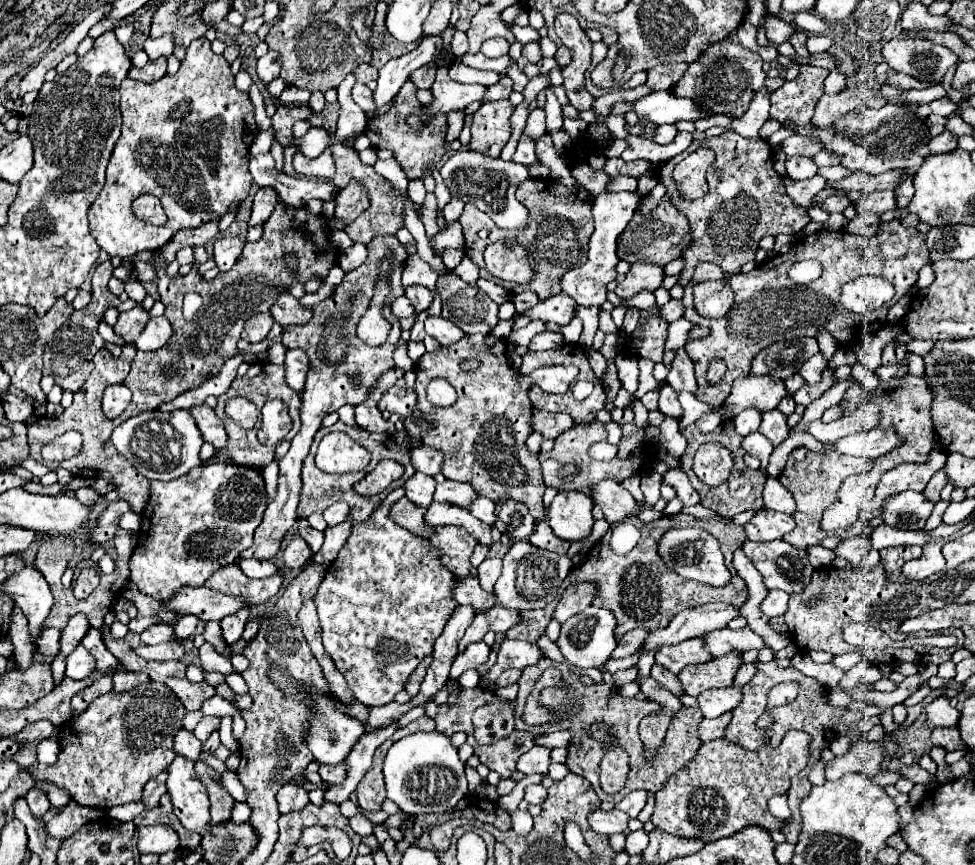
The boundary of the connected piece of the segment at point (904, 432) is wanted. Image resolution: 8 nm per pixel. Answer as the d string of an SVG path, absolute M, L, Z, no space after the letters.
M909 372L901 378L895 376L891 380L879 380L879 386L873 392L867 392L865 386L855 376L851 376L849 382L851 382L851 386L847 388L845 398L841 400L841 408L843 408L841 416L851 416L861 402L871 400L879 406L879 426L877 428L885 430L885 428L889 428L889 422L891 422L891 428L897 432L897 436L903 442L901 446L897 446L891 452L877 458L873 464L873 472L883 474L883 472L887 472L893 466L899 466L903 462L927 462L927 456L933 450L933 424L929 422L933 396L927 390L927 382L919 376L909 374Z

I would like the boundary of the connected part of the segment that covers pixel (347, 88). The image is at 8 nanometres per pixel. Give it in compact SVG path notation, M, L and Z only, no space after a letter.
M349 74L339 86L337 86L337 94L339 94L339 122L337 122L337 136L339 138L347 138L347 136L359 136L365 126L367 126L367 118L365 112L353 102L351 98L351 88L355 86L355 76Z

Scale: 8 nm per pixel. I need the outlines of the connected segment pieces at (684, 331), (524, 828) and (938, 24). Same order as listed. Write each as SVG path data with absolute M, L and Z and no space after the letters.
M679 318L679 320L671 322L669 324L669 334L667 334L667 350L681 348L685 344L691 328L693 328L693 324L687 318Z
M517 810L517 812L511 814L511 818L513 818L513 830L515 830L517 834L527 836L527 834L531 832L531 828L533 828L533 818L531 818L529 812Z
M909 2L901 14L901 28L903 30L947 30L951 18L947 16L931 16L921 2Z

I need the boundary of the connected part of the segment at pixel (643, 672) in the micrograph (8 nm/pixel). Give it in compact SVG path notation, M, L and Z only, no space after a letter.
M647 652L647 654L643 654L641 658L639 658L639 676L637 676L637 684L641 684L647 676L649 676L649 672L651 672L651 666L655 664L655 660L653 660L653 656L655 656L655 652Z

